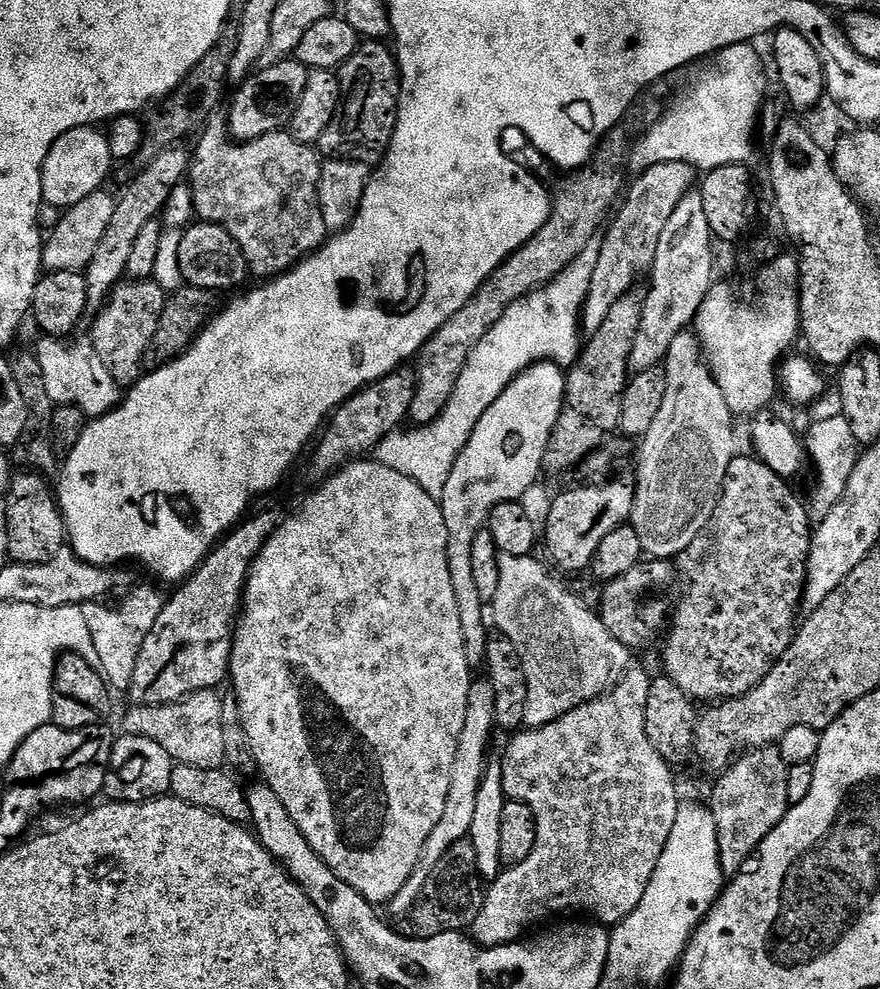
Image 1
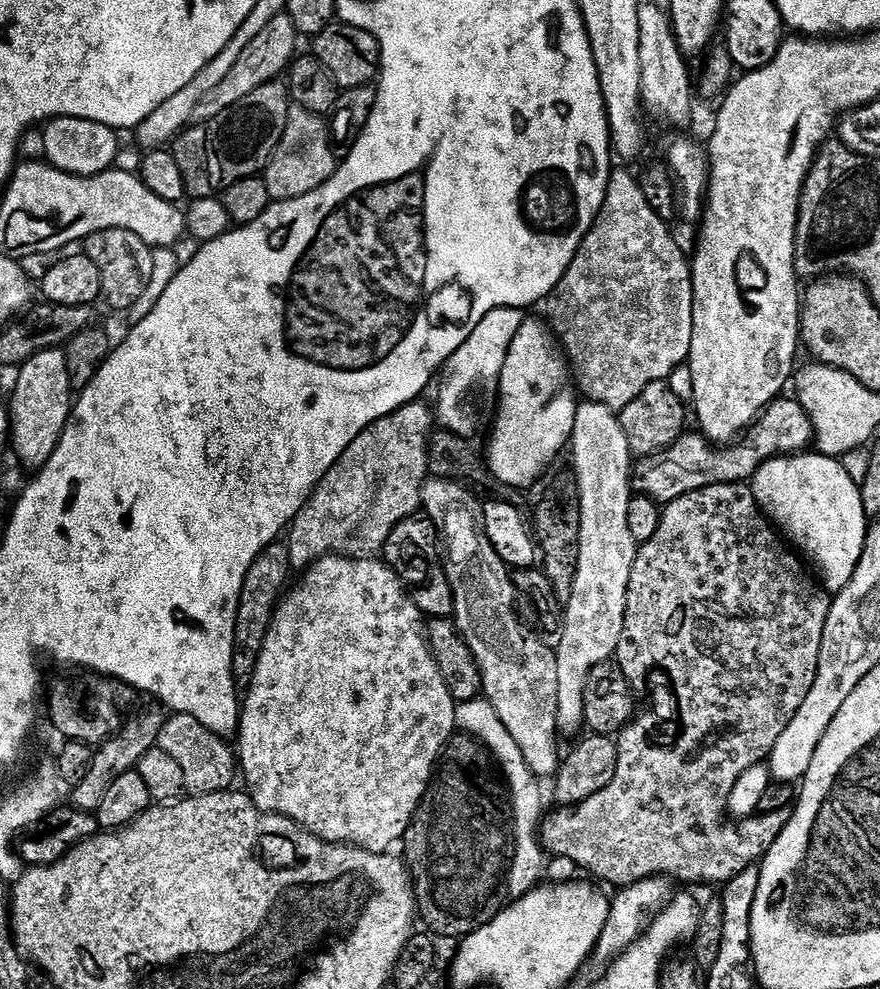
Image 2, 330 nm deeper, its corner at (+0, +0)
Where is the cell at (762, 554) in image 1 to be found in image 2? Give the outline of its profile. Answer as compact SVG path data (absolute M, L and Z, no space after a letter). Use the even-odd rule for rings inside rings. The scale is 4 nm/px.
M747 483L706 486L702 490L686 494L667 504L660 517L657 532L649 541L639 545L633 573L630 574L625 628L622 630L621 641L618 642L614 660L629 684L632 685L634 692L642 688L646 676L654 674L652 670L658 668L658 672L672 672L672 676L678 676L680 696L638 697L642 708L648 711L649 718L657 720L656 728L636 729L636 726L625 728L618 736L618 759L616 771L612 773L612 781L602 791L586 798L584 803L575 805L573 808L564 806L558 810L561 812L549 811L545 815L538 833L540 847L545 853L549 857L561 856L562 859L569 860L570 863L577 864L580 868L585 868L590 875L597 876L597 878L592 877L597 881L605 880L608 884L616 884L617 889L628 888L632 884L649 880L651 876L663 876L676 882L681 880L684 884L708 884L712 880L711 874L708 873L708 844L712 848L718 847L723 836L731 836L736 840L726 846L726 856L732 860L735 869L744 870L759 863L777 838L781 836L782 830L788 826L793 807L788 805L778 811L759 813L736 822L736 825L724 824L724 816L729 815L728 799L738 778L742 778L742 774L746 774L750 766L763 764L769 759L778 738L782 736L782 732L789 726L791 719L798 713L798 708L810 694L810 686L814 686L814 678L820 672L818 662L822 650L822 634L826 630L826 618L830 614L832 602L833 597L817 583L813 573L806 567L805 561L785 543L781 533L761 512L756 502L756 495L752 493ZM588 808L609 808L612 812L588 812Z

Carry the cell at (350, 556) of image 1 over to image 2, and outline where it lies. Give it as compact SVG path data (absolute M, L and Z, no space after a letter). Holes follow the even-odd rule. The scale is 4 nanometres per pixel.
M322 556L315 561L303 573L304 576L300 580L300 585L296 589L289 591L287 595L281 599L276 613L272 615L272 624L268 628L268 633L264 639L264 645L260 651L260 657L256 663L254 670L254 678L252 685L246 689L246 695L243 697L242 707L240 710L240 726L238 729L238 737L240 736L240 748L238 744L238 768L242 773L242 780L248 783L246 787L247 795L252 797L256 805L264 812L274 812L277 816L284 816L287 820L292 820L295 824L299 824L314 833L325 842L333 844L350 844L358 848L364 848L367 852L388 852L389 850L401 843L408 829L408 824L414 818L414 814L418 810L418 806L422 802L422 798L428 793L428 785L432 782L432 777L437 771L440 758L444 754L444 749L448 747L448 741L452 739L457 731L456 727L456 705L457 701L450 694L450 690L446 686L446 682L442 678L440 668L436 665L436 660L432 656L432 650L428 647L428 637L426 635L426 624L422 619L422 613L418 610L418 606L410 595L409 589L405 588L404 583L398 578L398 574L393 568L389 568L380 558L353 558L351 556Z

